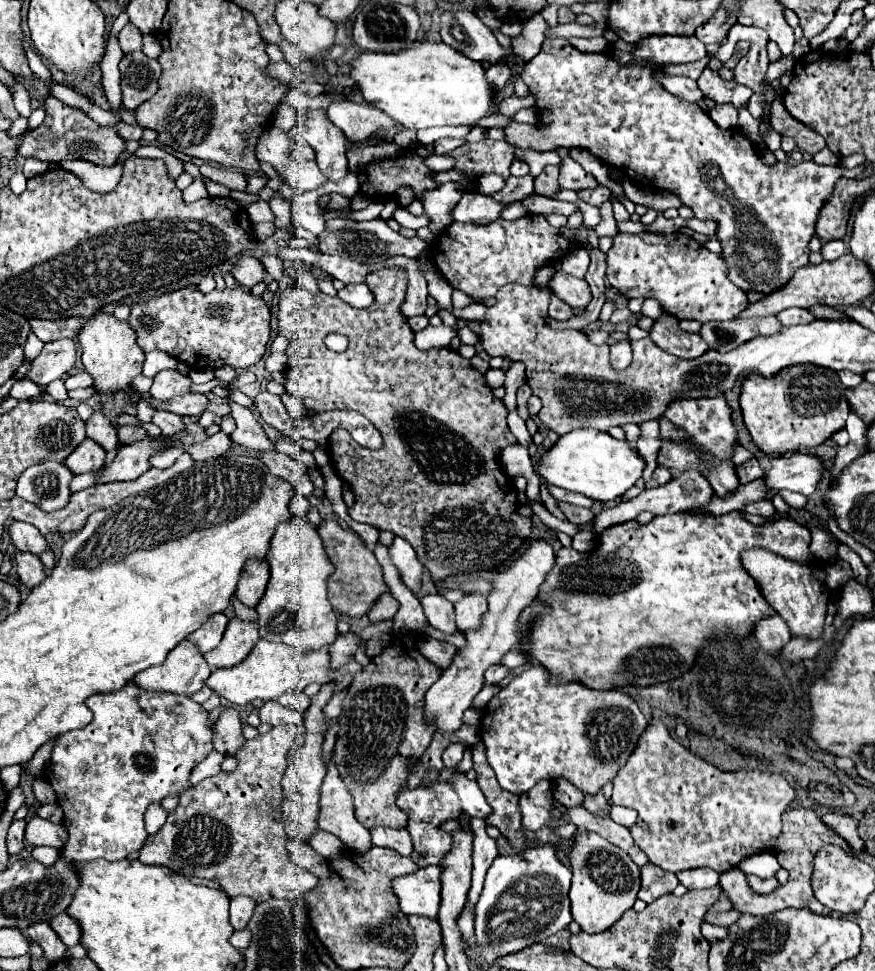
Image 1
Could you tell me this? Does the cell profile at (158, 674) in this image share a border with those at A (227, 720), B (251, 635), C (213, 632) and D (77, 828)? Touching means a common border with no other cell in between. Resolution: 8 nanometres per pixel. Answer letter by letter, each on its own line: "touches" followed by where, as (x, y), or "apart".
A: apart
B: touches (207, 663)
C: touches (195, 647)
D: touches (159, 692)

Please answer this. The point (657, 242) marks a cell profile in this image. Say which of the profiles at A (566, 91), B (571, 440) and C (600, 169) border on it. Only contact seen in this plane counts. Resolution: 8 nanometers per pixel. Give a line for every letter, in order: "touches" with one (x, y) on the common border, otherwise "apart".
A: touches (730, 278)
B: apart
C: apart

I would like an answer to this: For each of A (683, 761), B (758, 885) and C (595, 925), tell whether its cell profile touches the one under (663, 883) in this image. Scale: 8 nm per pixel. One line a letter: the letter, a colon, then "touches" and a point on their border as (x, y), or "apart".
A: touches (662, 868)
B: apart
C: touches (639, 882)

